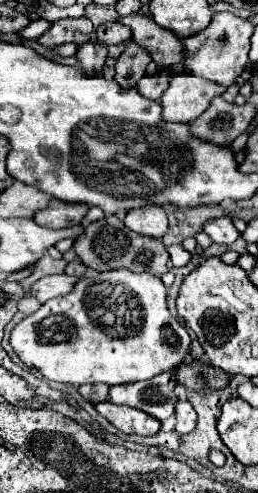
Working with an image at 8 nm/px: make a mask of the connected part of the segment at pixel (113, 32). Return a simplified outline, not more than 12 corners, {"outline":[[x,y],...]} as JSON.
{"outline":[[107,23],[97,29],[103,45],[131,41],[131,29],[121,23]]}

